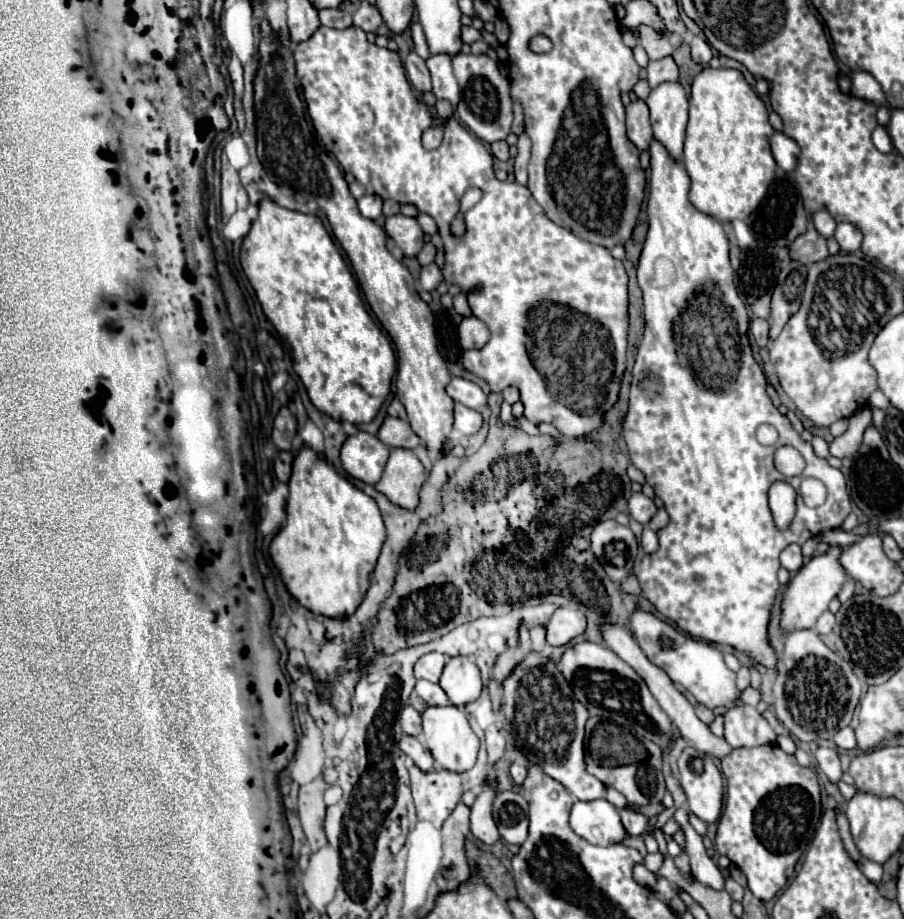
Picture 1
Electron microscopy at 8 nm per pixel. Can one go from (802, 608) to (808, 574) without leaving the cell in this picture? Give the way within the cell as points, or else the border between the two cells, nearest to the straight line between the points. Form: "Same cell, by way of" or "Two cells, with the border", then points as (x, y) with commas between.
Same cell, by way of (799, 591)

